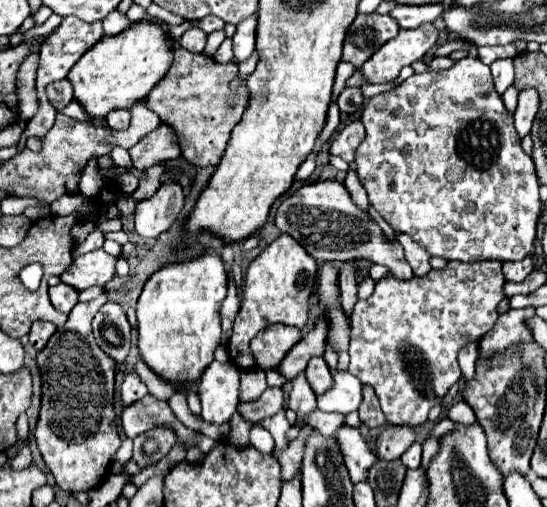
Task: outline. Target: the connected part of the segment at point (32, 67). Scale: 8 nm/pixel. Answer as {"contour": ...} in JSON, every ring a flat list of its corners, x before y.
{"contour":[[31,52,19,68,17,76,17,98,19,98,19,116,21,120,31,120,39,108,37,90,35,90,35,72,39,66,39,54]]}

